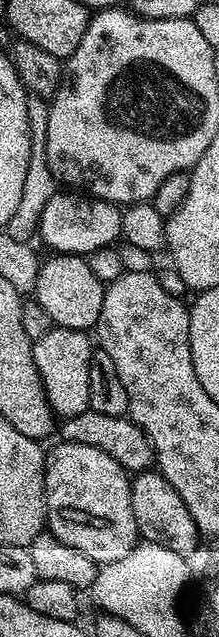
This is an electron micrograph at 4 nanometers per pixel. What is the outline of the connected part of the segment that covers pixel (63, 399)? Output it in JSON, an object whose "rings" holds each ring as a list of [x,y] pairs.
{"rings":[[[55,325],[44,337],[33,340],[36,369],[42,378],[44,393],[48,397],[48,405],[55,416],[63,420],[90,410],[88,397],[88,369],[95,348],[86,331],[77,331]]]}

